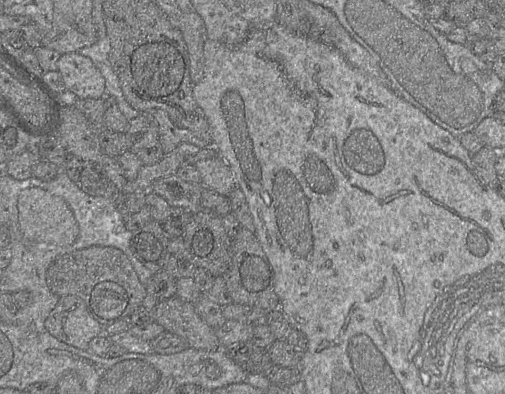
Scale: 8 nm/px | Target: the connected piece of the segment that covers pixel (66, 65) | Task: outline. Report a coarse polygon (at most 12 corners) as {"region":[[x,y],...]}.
{"region":[[78,52],[57,61],[67,98],[105,98],[105,79]]}

